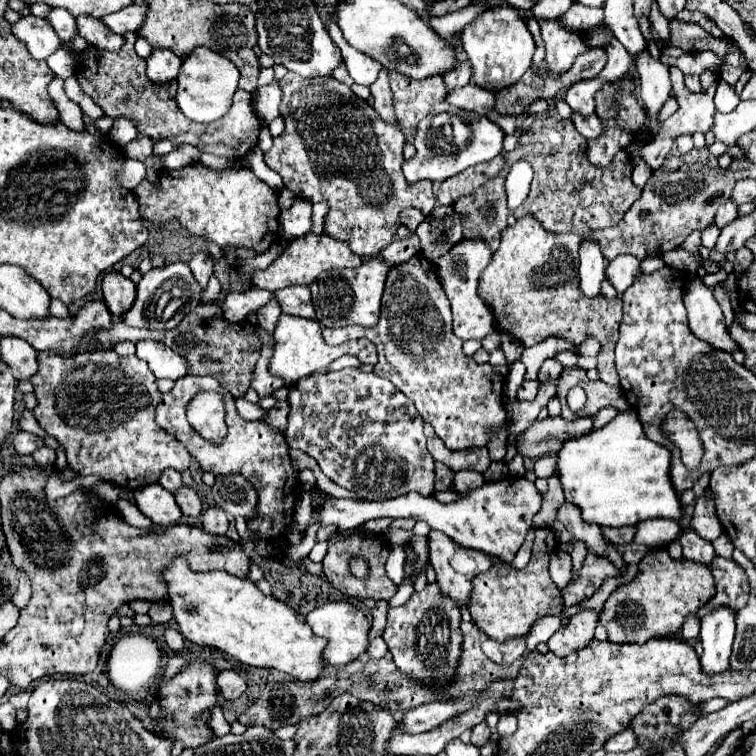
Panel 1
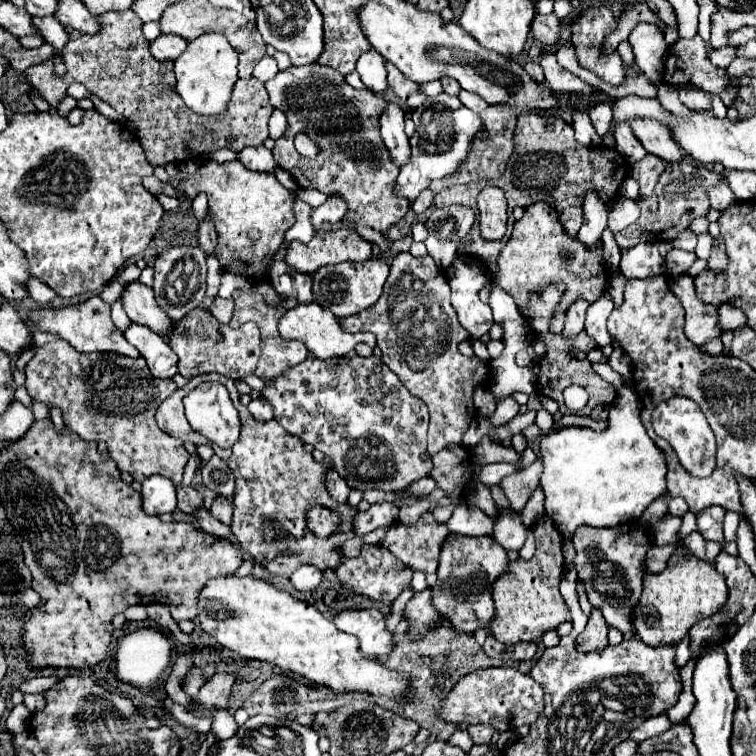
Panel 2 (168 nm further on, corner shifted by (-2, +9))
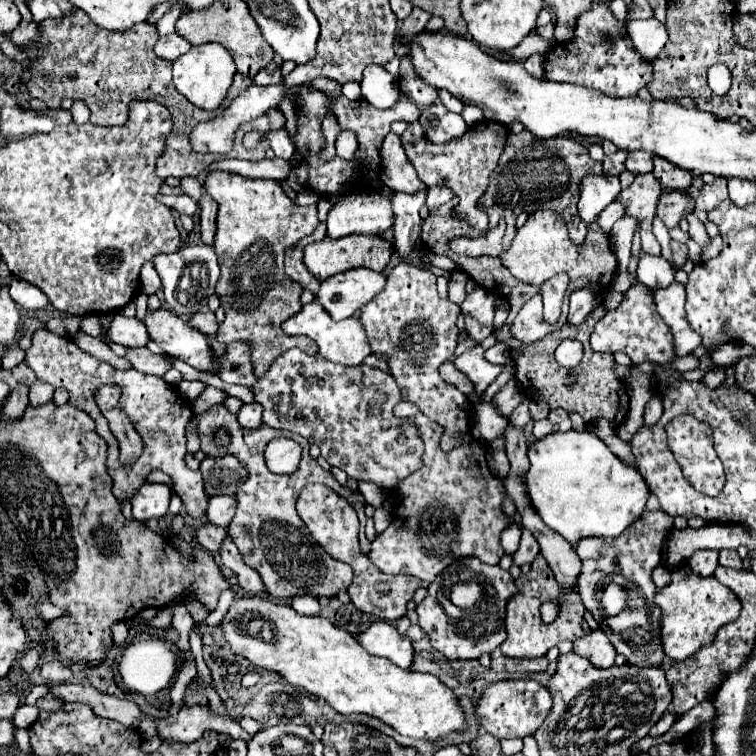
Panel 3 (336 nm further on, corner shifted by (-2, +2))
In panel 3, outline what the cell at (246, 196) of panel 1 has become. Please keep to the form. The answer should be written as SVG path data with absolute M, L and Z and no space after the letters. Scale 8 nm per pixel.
M213 171L207 175L203 183L203 191L211 195L217 205L219 205L219 215L217 215L217 235L215 235L215 253L219 257L219 267L221 267L221 277L217 281L215 293L221 299L221 305L225 307L225 321L219 325L217 331L217 341L227 343L229 335L249 335L251 345L253 345L253 367L255 375L263 377L267 369L271 367L271 361L279 357L279 353L287 349L303 349L307 355L317 353L315 341L307 337L289 337L281 331L281 323L289 319L291 315L301 311L299 295L301 295L301 285L289 281L289 277L283 271L283 257L285 249L301 241L305 235L311 235L315 227L319 225L317 221L317 205L301 207L297 203L291 203L283 187L271 179L245 179L237 173L229 171Z

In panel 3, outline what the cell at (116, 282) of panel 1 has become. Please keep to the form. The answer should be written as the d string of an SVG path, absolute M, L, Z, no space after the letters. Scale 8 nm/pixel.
M147 309L143 323L151 341L161 345L165 353L189 363L199 371L215 371L219 367L213 359L207 337L169 309Z

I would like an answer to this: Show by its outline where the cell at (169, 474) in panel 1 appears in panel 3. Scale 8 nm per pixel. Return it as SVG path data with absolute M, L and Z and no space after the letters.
M205 523L205 525L201 525L201 529L195 531L197 541L199 541L207 551L211 551L211 553L219 551L221 541L225 539L225 535L227 535L225 529L221 529L221 527L217 527L217 525L211 525L211 523Z

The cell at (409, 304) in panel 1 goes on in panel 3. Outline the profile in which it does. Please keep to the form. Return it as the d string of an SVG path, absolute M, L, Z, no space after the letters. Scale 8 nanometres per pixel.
M401 261L387 273L385 289L359 313L369 347L389 365L389 371L403 393L403 401L417 405L443 429L451 429L455 437L459 437L459 429L469 429L473 407L455 385L441 379L439 367L455 353L459 339L459 313L457 303L439 295L435 275L409 261Z

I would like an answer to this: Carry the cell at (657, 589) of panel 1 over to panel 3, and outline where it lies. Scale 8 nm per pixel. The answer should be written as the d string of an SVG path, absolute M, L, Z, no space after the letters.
M683 563L671 571L671 581L655 593L655 605L661 609L661 641L663 651L673 661L685 661L703 645L711 643L717 629L739 617L741 603L731 589L721 585L715 577L699 577Z

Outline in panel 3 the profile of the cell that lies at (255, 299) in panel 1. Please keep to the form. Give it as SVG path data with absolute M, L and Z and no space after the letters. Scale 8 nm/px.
M207 305L201 307L201 309L191 317L189 323L195 325L195 329L199 329L199 331L205 333L205 335L215 335L215 333L217 333L217 327L219 327L219 323L217 323L217 319L215 319L215 313L213 313Z

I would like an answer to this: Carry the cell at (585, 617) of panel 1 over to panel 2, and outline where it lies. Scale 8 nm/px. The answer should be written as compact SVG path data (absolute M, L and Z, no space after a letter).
M593 610L591 618L587 622L587 628L577 638L577 650L581 650L581 652L601 650L603 646L609 644L607 632L609 632L609 626L607 626L605 618L601 616L599 610Z

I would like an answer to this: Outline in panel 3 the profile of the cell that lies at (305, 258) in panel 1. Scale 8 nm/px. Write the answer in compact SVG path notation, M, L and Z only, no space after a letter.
M347 235L341 239L325 237L319 243L307 245L303 251L303 263L319 281L325 281L335 273L343 273L355 267L367 267L381 273L387 267L389 257L391 257L391 243L381 235Z

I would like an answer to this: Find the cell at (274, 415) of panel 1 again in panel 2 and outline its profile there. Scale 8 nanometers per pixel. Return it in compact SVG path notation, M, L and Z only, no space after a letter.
M255 398L255 400L251 400L249 406L247 406L247 410L251 412L253 418L257 418L257 420L261 420L261 422L267 422L267 420L273 418L273 414L271 414L271 404L267 404L265 398Z

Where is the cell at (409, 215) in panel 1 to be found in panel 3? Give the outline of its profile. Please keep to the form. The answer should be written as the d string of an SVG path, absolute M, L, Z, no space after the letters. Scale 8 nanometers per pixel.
M431 187L429 193L427 193L427 203L425 203L425 205L427 205L429 209L433 209L433 207L439 207L439 205L447 203L451 197L453 197L451 189L445 189L445 187L441 187L441 189Z

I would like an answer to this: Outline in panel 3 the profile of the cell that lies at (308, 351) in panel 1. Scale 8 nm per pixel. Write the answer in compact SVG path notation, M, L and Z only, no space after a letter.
M317 301L303 305L303 309L297 315L289 317L283 323L283 331L287 335L305 335L305 337L313 339L319 347L319 355L323 355L323 357L327 357L327 361L333 361L339 365L359 365L371 353L369 343L367 343L367 335L365 335L357 317L337 323L329 317L329 313Z

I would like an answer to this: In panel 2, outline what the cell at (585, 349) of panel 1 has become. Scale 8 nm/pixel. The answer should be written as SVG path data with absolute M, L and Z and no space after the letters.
M603 292L587 310L587 320L585 320L585 332L597 340L597 344L603 348L611 342L609 334L607 334L607 318L613 310L613 298L609 292Z

